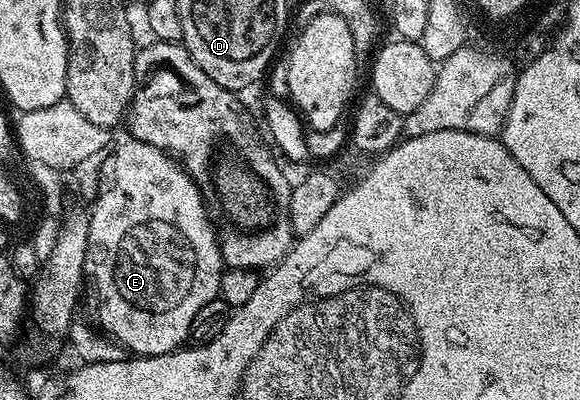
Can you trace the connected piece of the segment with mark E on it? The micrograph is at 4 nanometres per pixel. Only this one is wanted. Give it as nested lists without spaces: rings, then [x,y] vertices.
[[[160,153],[149,155],[151,156],[148,157],[147,161],[115,162],[116,158],[111,155],[104,160],[99,193],[89,209],[89,243],[85,247],[85,267],[83,268],[85,301],[87,297],[87,309],[91,312],[92,317],[90,320],[92,322],[99,321],[98,328],[107,337],[122,346],[128,354],[136,357],[165,355],[180,348],[189,338],[190,324],[193,323],[193,317],[197,311],[200,311],[205,303],[219,297],[219,284],[225,268],[223,256],[219,250],[216,226],[207,215],[207,206],[203,204],[203,196],[199,194],[199,189],[195,186],[195,181],[190,173],[174,157]]]

